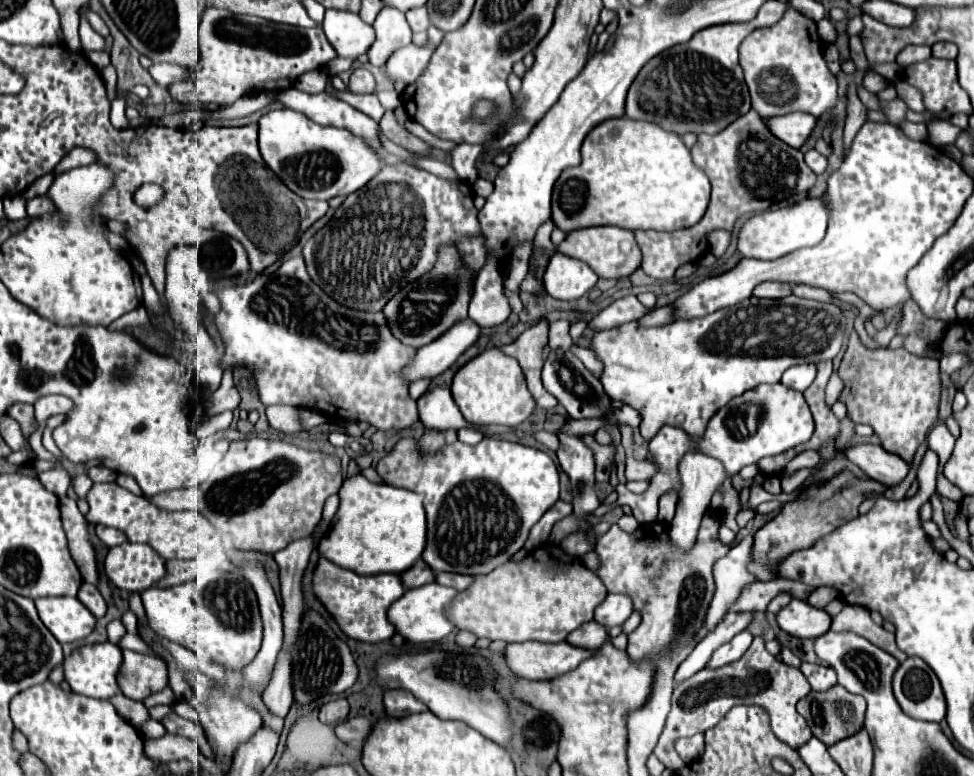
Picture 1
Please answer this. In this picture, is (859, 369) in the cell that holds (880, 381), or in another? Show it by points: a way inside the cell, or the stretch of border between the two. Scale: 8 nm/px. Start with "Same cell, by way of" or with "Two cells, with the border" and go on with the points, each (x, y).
Same cell, by way of (869, 375)

